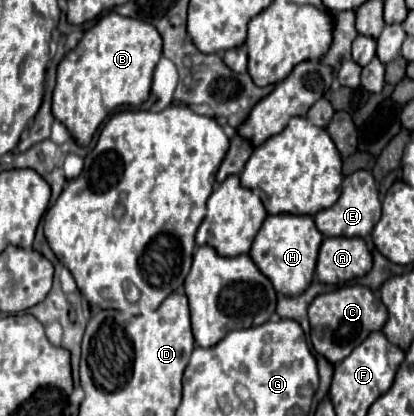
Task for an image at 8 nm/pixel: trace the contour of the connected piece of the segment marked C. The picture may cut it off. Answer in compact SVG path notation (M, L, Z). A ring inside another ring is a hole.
M344 285L330 293L322 293L308 307L312 347L330 363L340 363L356 345L360 345L360 341L364 341L370 333L380 331L386 317L388 313L384 303L364 285Z

